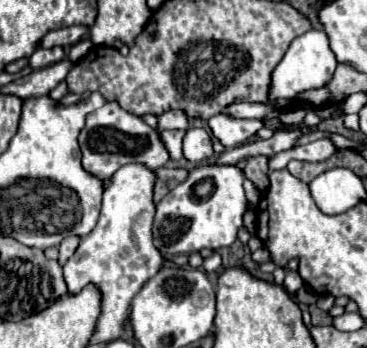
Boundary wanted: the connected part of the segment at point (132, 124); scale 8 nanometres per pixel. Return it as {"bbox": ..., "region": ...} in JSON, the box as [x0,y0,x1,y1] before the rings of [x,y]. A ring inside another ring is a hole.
{"bbox":[79,103,169,185],"region":[[[105,103],[101,109],[87,115],[87,123],[79,135],[83,153],[83,167],[103,179],[107,185],[111,175],[127,163],[145,163],[151,169],[159,169],[169,161],[169,153],[159,141],[157,129],[149,127],[141,117],[123,111],[117,103]]]}

